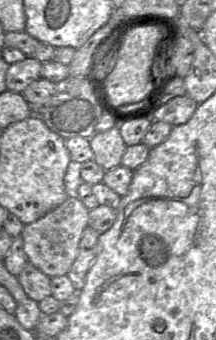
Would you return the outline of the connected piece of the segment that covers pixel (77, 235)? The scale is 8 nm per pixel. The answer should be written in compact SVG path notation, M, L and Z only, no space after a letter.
M68 197L37 221L25 225L21 237L27 263L31 263L50 278L67 275L78 255L82 234L89 226L89 211L79 198Z

